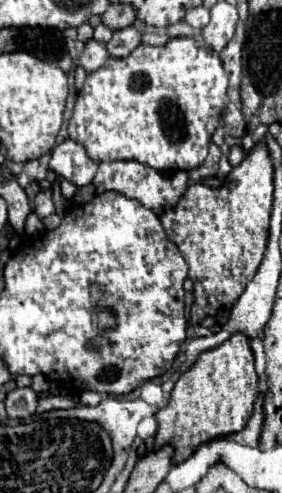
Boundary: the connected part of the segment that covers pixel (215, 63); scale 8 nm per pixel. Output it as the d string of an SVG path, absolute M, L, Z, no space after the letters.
M173 37L165 45L139 45L127 59L109 59L107 67L87 75L83 91L79 91L73 117L69 121L69 137L83 143L95 161L135 159L153 169L185 169L199 167L207 157L207 147L219 119L227 109L227 73L219 55L211 49L197 47L191 37Z

